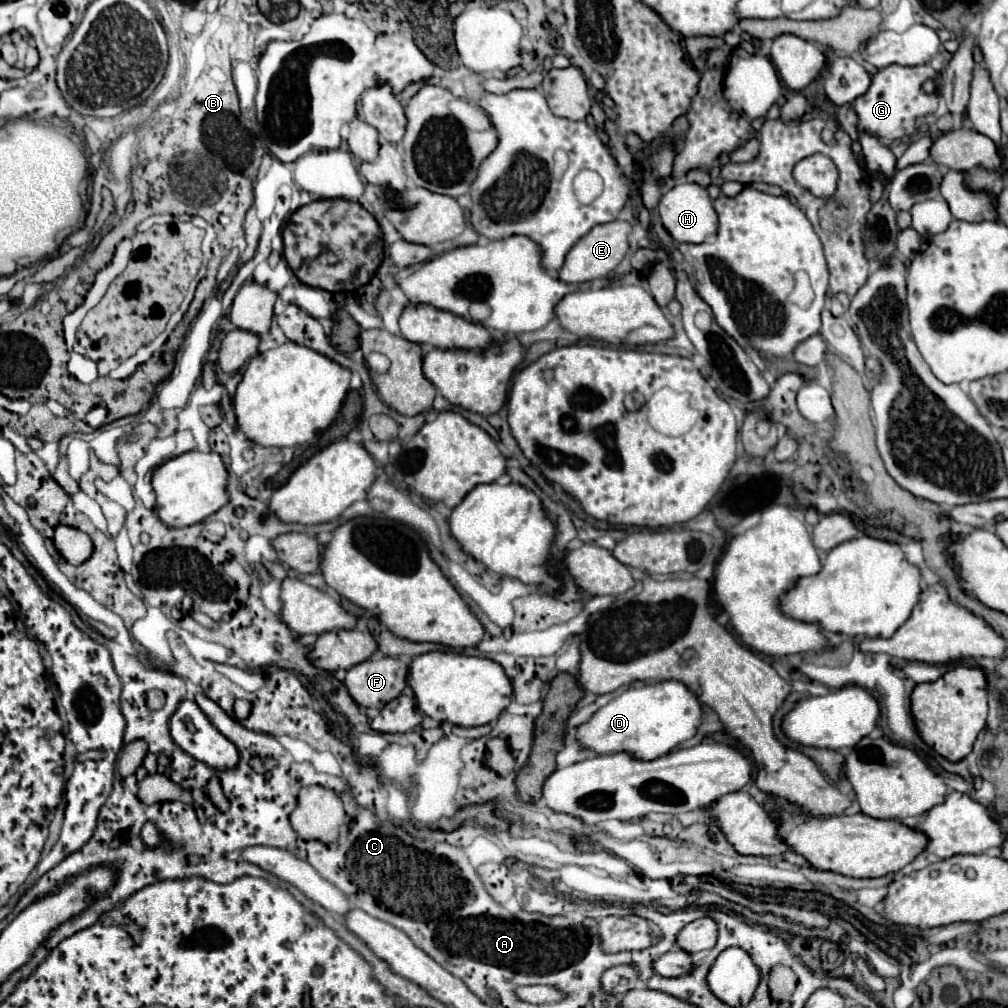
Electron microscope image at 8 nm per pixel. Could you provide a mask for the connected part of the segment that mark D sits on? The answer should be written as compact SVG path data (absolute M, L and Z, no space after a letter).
M659 681L643 687L631 687L617 699L601 707L585 725L579 727L583 747L601 755L629 751L637 759L657 759L671 753L683 741L697 735L703 719L703 705L697 695L681 681Z

